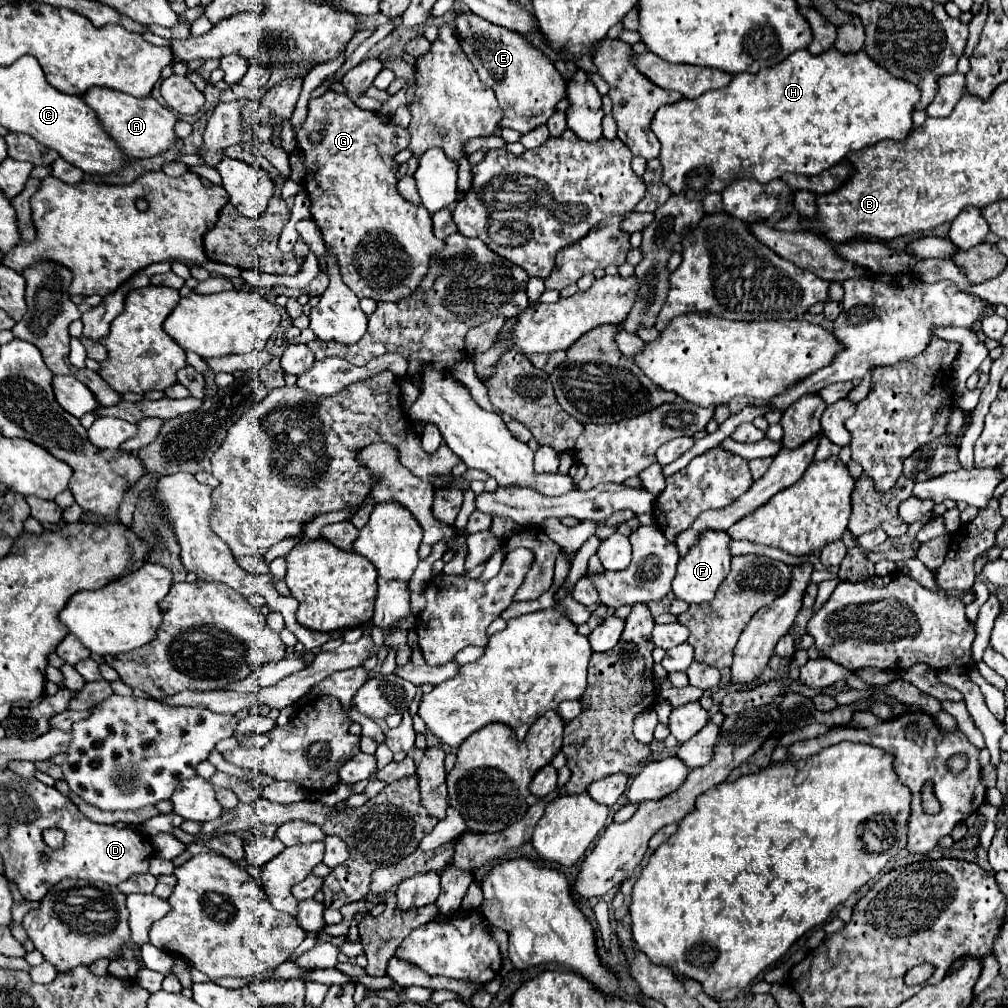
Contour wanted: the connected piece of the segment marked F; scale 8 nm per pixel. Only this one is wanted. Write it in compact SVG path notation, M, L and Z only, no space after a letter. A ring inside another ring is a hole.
M706 530L706 534L700 538L700 542L690 548L686 558L682 558L678 562L676 578L672 582L672 592L676 598L680 598L688 604L700 604L700 602L710 602L716 596L720 584L724 582L724 578L730 570L732 556L728 550L728 542L730 542L730 536L726 532Z

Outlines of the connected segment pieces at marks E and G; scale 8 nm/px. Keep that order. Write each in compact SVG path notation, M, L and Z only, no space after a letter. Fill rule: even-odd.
M458 14L456 32L462 50L468 54L470 62L476 64L480 80L496 92L496 100L502 108L502 126L518 130L522 134L544 126L548 118L556 112L556 104L566 98L566 82L550 64L550 60L534 50L520 34L494 26L476 14Z
M326 92L324 96L310 100L308 118L302 128L296 130L296 140L298 148L306 156L306 190L308 198L312 200L312 218L322 230L324 242L332 248L340 262L344 284L358 298L372 298L376 302L398 302L402 298L408 298L426 278L432 256L436 256L444 246L444 242L432 232L430 212L422 210L422 206L406 202L396 190L398 164L394 162L394 156L408 146L408 130L396 128L374 112L358 108L346 94ZM312 132L322 134L322 140L318 144L312 144L308 140ZM390 242L396 244L404 254L390 254Z

